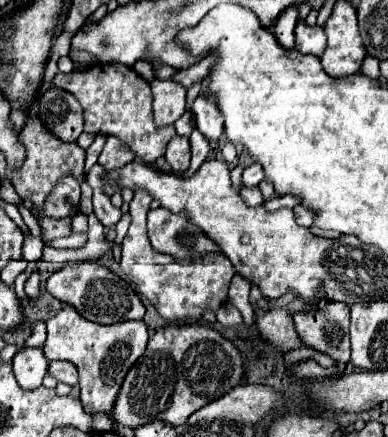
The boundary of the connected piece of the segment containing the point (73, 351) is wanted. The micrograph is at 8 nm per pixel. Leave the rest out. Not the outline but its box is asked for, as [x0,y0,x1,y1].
[44,304,148,414]

